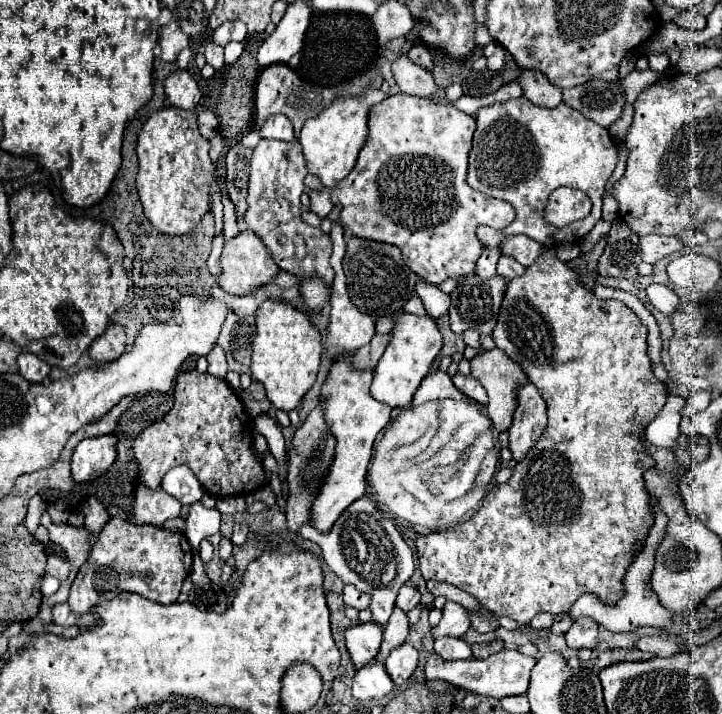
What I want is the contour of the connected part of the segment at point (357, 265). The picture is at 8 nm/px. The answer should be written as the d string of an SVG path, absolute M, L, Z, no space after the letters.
M357 237L347 239L347 253L345 253L345 259L343 259L343 269L345 269L345 275L347 275L347 291L349 291L349 297L351 297L353 305L359 311L363 311L363 313L367 313L375 319L385 317L385 315L401 313L403 305L411 297L411 293L415 295L413 287L419 279L413 271L409 271L403 265L401 251L395 245L357 239Z

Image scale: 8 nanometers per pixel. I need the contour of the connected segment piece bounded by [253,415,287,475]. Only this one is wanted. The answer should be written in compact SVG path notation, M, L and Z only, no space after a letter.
M259 415L253 419L255 423L255 431L259 431L267 443L269 443L269 449L271 449L271 455L277 459L277 465L279 465L279 475L285 475L285 443L283 443L283 437L281 437L281 429L279 425L269 419L267 415Z

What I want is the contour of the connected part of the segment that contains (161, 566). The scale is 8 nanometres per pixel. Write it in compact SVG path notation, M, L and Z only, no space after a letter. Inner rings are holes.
M113 517L99 533L93 551L79 569L71 593L69 607L75 615L85 615L99 603L115 599L119 593L139 593L157 603L173 603L181 593L181 585L191 571L191 547L183 533L153 525L133 525L121 517Z

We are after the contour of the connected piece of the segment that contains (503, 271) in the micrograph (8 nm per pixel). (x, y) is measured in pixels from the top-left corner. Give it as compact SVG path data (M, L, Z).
M501 255L499 265L497 265L497 273L499 273L501 277L505 277L505 279L511 281L513 277L521 277L521 273L525 273L525 267L523 267L519 261L515 261L513 257Z

